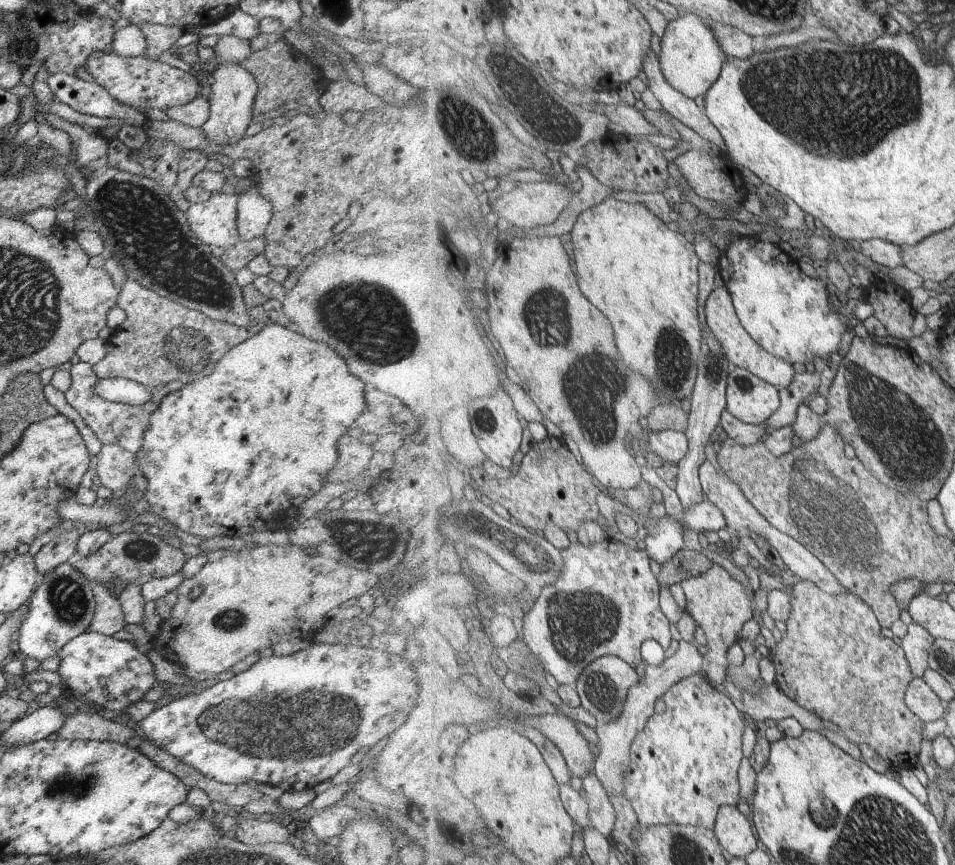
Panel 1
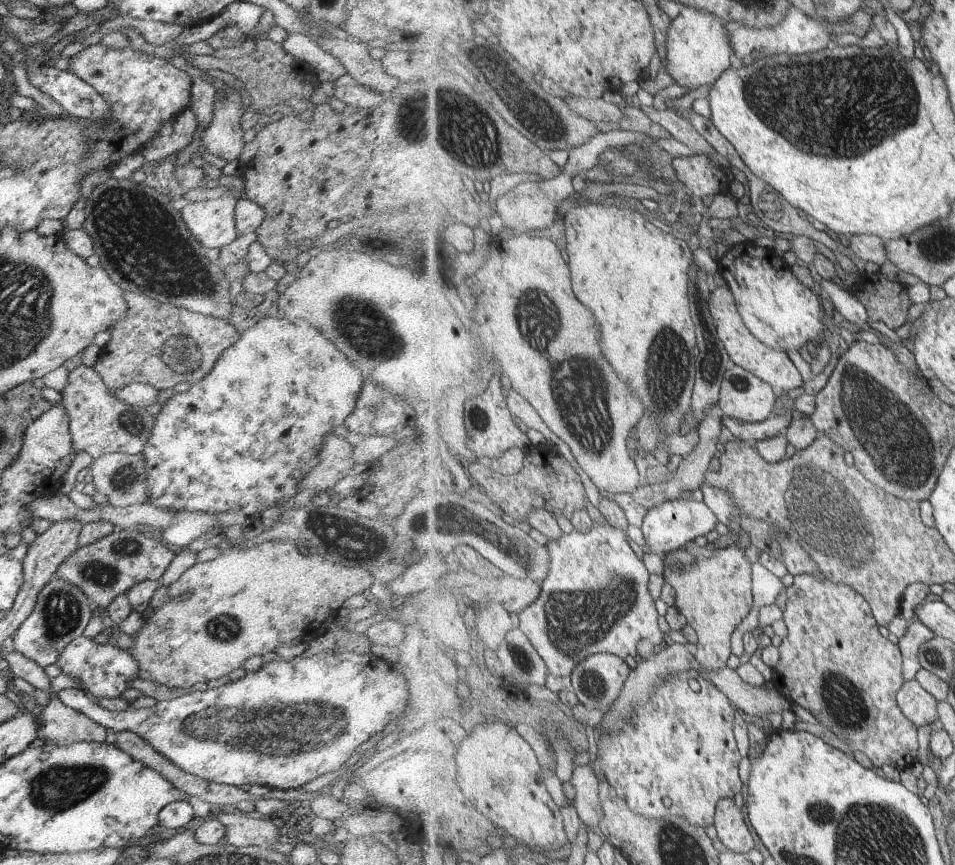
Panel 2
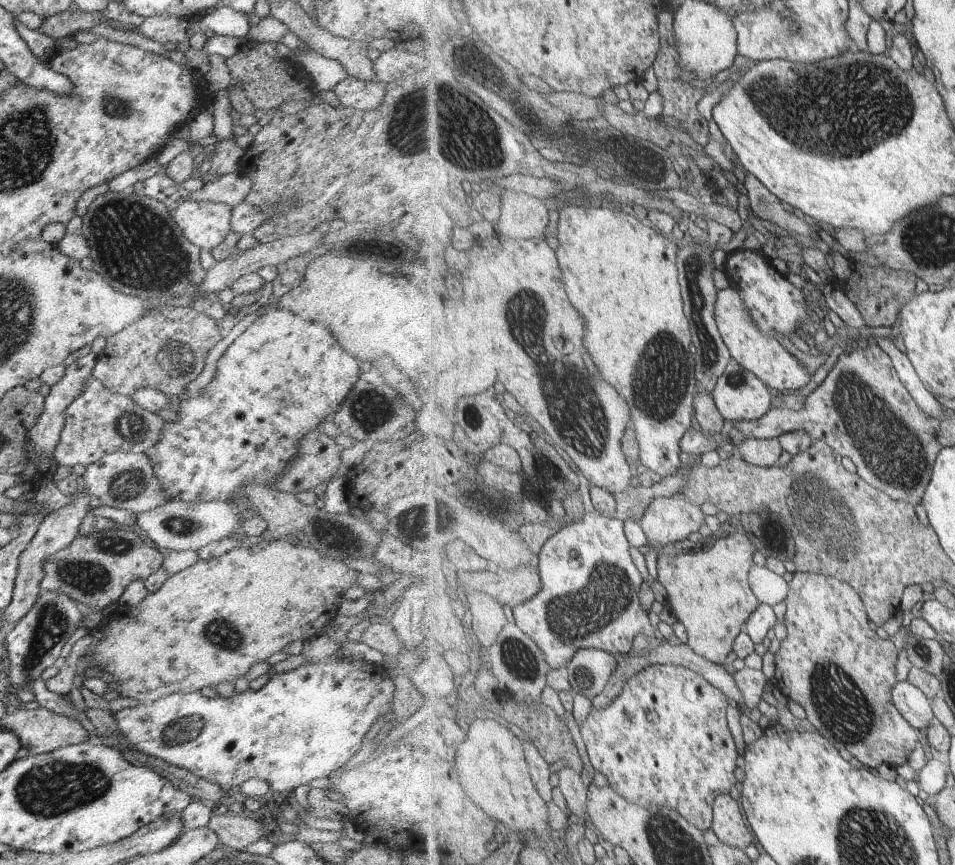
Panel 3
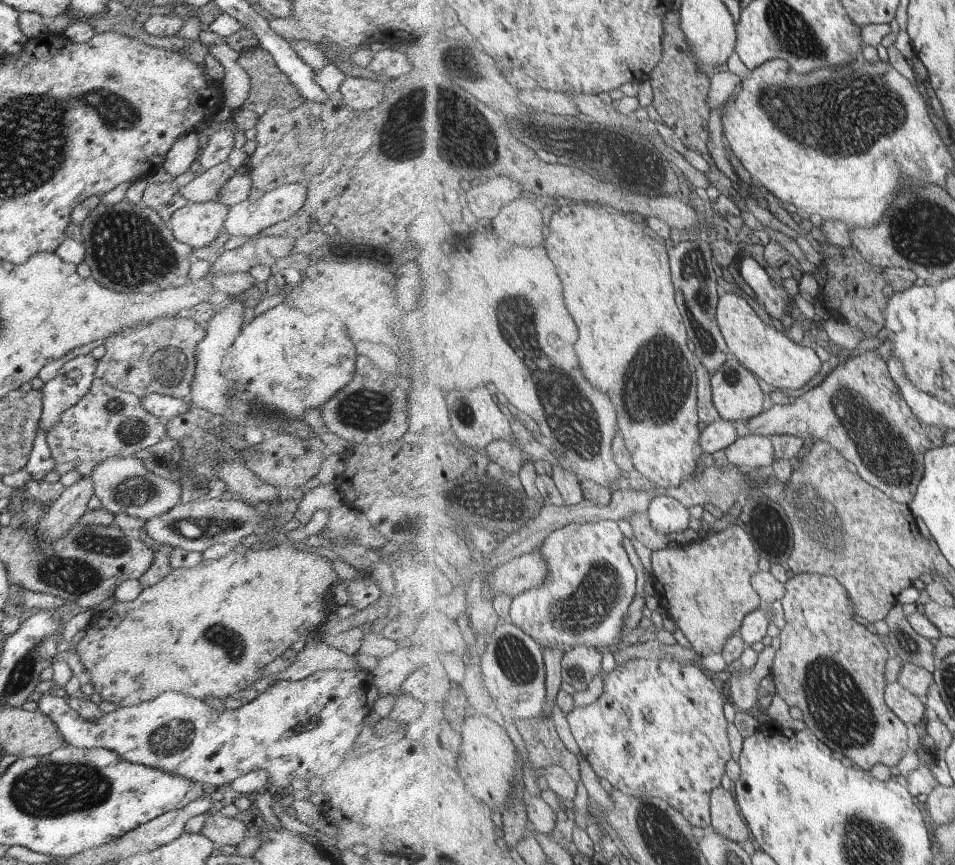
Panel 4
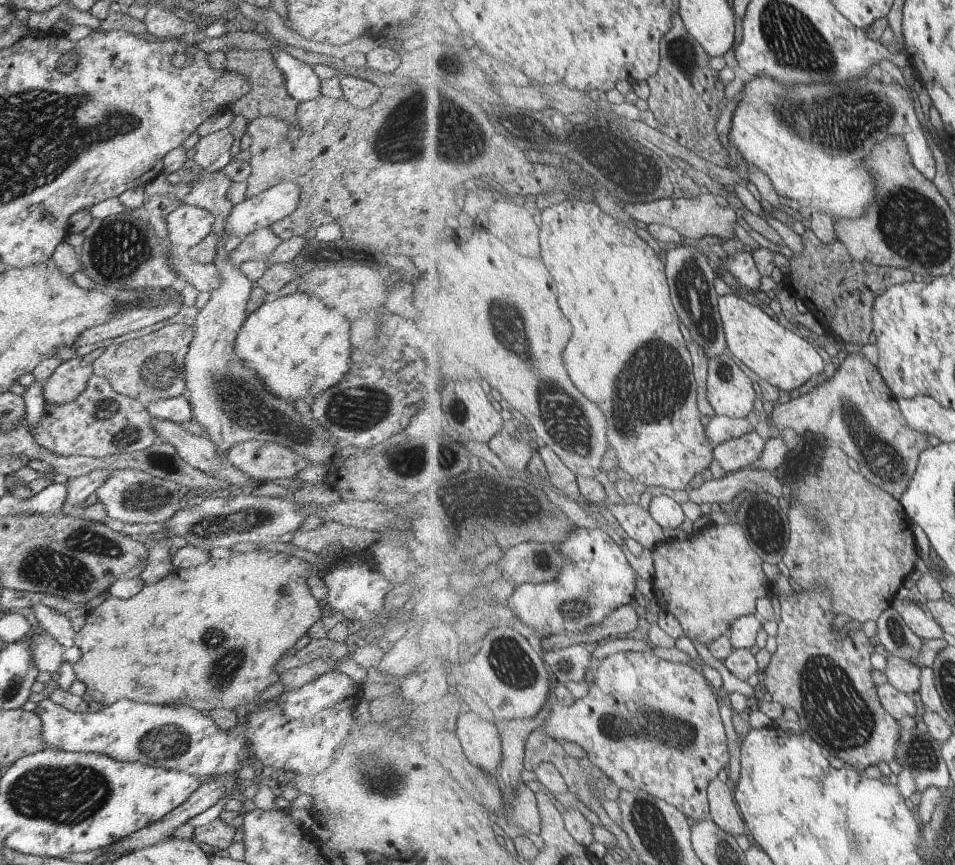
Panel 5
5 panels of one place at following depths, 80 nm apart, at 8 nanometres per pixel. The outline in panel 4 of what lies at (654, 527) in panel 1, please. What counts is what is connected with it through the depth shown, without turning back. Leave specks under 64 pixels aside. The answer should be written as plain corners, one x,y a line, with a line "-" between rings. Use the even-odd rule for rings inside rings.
663,493
650,502
647,516
652,528
665,536
685,532
691,526
689,507

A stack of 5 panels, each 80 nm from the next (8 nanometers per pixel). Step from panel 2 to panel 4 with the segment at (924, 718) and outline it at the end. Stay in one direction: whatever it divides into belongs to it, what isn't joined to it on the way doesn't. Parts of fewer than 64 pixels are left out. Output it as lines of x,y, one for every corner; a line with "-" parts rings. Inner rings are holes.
891,683
886,686
887,704
903,719
907,724
921,724
925,718
924,699
914,695
901,683

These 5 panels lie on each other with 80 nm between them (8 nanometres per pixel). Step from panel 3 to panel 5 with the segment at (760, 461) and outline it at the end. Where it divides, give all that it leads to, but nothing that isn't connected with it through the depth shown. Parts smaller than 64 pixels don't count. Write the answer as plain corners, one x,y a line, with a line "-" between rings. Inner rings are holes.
753,430
739,438
724,442
713,449
713,458
719,463
725,474
740,469
731,468
731,464
739,464
739,466
745,466
747,469
747,466
753,466
759,462
767,443
767,440
763,440

